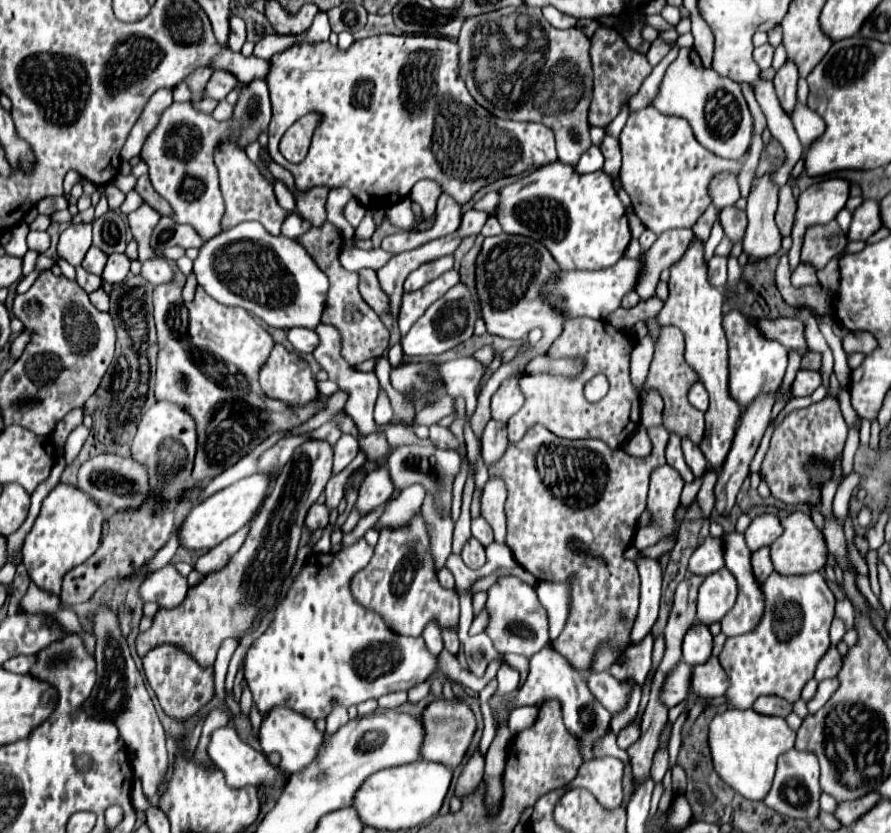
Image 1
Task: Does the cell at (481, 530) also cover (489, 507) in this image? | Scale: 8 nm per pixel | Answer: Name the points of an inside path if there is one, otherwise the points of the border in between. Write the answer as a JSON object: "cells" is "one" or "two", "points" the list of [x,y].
{"cells":"two","points":[[481,516],[492,526],[494,542]]}

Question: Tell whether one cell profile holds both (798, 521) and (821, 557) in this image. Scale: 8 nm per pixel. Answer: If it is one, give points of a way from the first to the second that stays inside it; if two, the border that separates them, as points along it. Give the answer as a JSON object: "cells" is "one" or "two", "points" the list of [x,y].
{"cells":"one","points":[[804,556]]}

